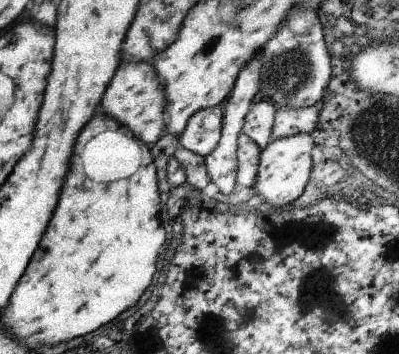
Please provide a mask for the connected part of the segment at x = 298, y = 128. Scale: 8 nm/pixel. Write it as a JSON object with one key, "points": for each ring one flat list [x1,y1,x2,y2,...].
{"points":[[300,107,300,109,276,109,274,125,272,125,272,139,282,139,298,133,314,135,318,129,318,115,316,107]]}

